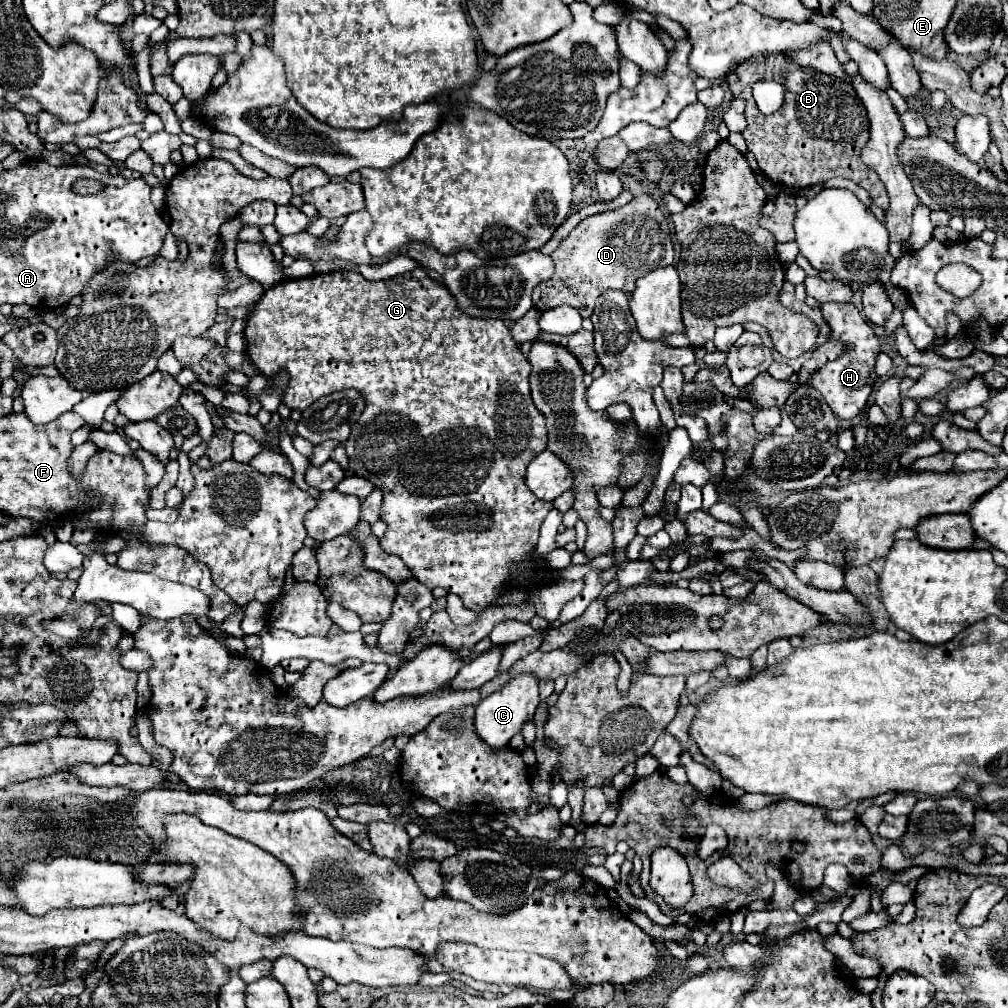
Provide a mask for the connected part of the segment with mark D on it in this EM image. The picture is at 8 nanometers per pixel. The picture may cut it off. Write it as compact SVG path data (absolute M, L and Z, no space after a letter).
M649 194L635 196L629 204L583 218L551 254L555 274L533 288L533 306L539 310L571 304L583 318L589 318L597 296L609 288L631 294L635 280L657 268L673 264L673 242L669 220L657 200Z

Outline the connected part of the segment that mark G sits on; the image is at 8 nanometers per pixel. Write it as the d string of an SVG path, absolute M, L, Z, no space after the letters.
M415 268L409 274L401 274L379 282L365 280L359 272L353 272L353 270L335 270L325 274L313 274L299 280L287 280L287 282L283 280L281 284L275 284L273 288L265 290L259 302L253 306L245 322L243 334L247 342L247 348L245 348L247 358L257 366L259 374L269 380L269 384L281 372L289 376L289 384L283 392L281 402L291 410L305 410L315 400L331 392L339 392L347 388L355 388L357 392L361 392L365 400L365 410L359 416L359 420L353 424L351 434L345 440L349 470L353 470L355 476L369 480L375 488L381 488L383 492L381 520L387 524L387 532L381 536L381 548L389 554L397 554L421 584L425 584L431 590L435 586L441 586L447 592L457 594L467 608L475 612L485 612L497 598L505 596L505 592L509 592L511 588L521 588L517 584L517 576L511 574L511 566L519 566L521 576L531 580L531 584L523 586L525 594L529 594L533 588L541 588L551 582L549 568L531 570L533 560L529 558L529 554L537 544L539 526L545 520L547 512L553 508L553 504L539 500L537 496L533 496L533 492L529 492L529 488L525 488L525 468L529 460L533 460L533 456L537 456L547 448L547 428L545 428L545 418L535 408L529 394L531 364L521 354L519 344L513 340L505 322L493 320L493 318L477 320L473 316L465 316L465 312L457 308L457 300L453 300L453 294L445 286L433 282L425 274L425 268Z

